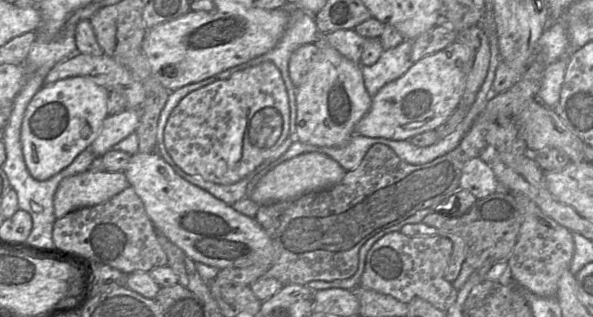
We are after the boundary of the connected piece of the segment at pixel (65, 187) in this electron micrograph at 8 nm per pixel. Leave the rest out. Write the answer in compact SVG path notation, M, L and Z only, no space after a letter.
M90 169L64 178L54 196L54 214L59 219L71 211L104 203L130 186L123 171Z

